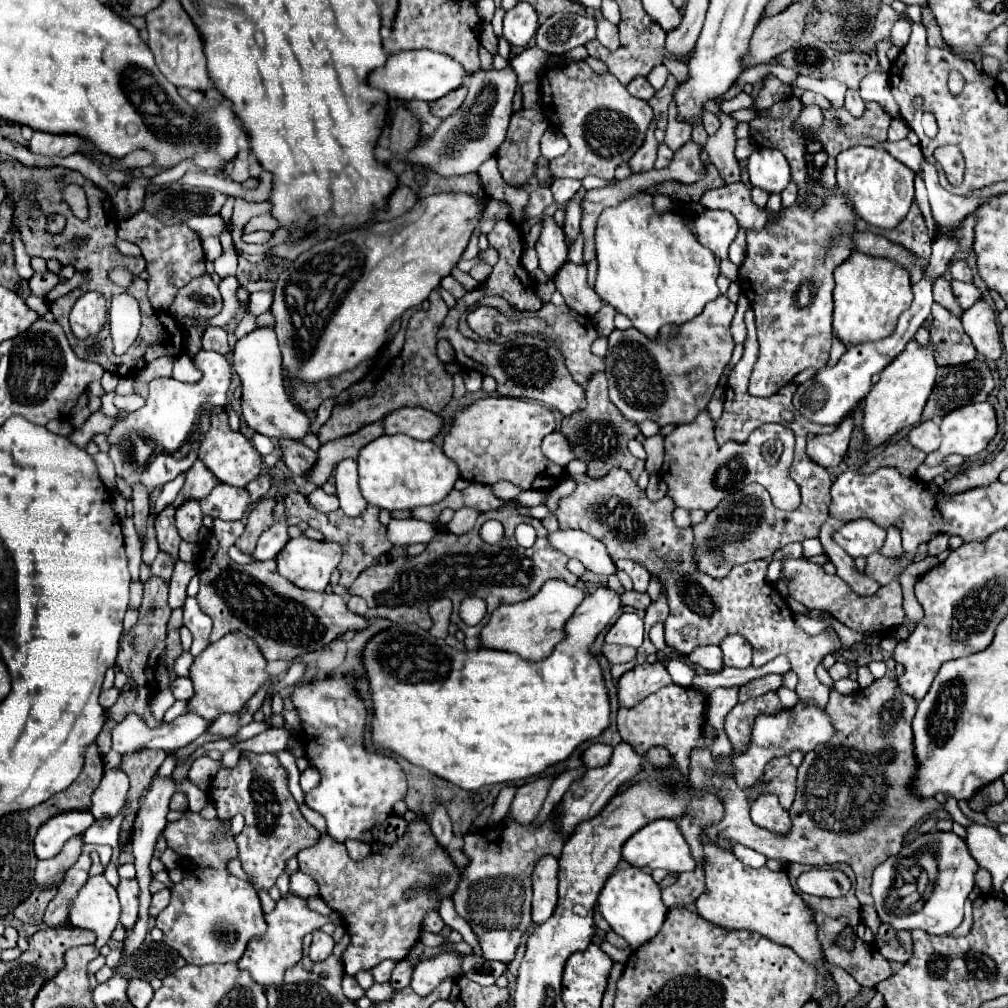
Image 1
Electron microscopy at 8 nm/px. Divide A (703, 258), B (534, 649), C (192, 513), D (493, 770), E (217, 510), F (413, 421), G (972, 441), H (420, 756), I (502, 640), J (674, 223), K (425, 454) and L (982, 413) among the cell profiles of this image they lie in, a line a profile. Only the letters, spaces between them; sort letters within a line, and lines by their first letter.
A J
B I
C
D H
E
F
G L
K

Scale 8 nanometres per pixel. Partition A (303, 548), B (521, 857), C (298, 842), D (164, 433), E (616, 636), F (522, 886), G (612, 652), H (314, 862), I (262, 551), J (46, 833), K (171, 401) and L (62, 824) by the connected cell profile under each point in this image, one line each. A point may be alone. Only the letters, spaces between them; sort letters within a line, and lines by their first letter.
A
B F
C
D K
E
G
H
I
J L

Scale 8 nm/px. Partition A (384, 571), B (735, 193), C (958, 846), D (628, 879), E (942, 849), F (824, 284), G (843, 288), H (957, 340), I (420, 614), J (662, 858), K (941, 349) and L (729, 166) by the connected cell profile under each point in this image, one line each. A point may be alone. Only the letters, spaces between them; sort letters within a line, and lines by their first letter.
A I
B
C E
D
F
G
H K
J
L

